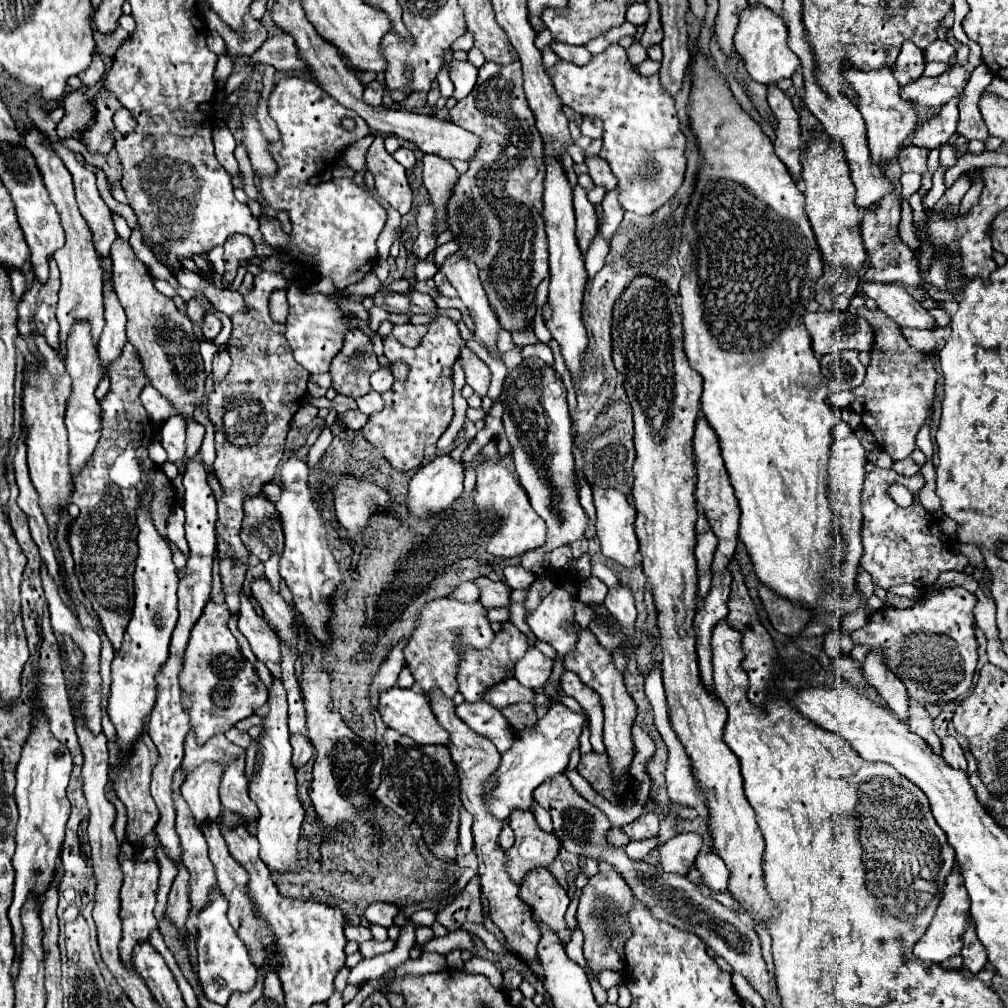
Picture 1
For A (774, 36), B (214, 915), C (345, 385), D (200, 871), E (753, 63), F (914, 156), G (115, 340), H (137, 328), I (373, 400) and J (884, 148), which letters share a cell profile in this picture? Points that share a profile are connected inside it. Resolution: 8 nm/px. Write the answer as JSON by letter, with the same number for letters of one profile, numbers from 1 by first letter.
{"A":1,"B":2,"C":3,"D":4,"E":1,"F":5,"G":6,"H":7,"I":8,"J":9}

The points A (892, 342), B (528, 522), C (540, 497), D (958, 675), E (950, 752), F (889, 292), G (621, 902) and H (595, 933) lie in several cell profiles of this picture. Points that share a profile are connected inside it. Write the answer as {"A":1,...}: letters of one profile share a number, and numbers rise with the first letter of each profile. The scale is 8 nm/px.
{"A":1,"B":2,"C":3,"D":4,"E":5,"F":6,"G":7,"H":7}

